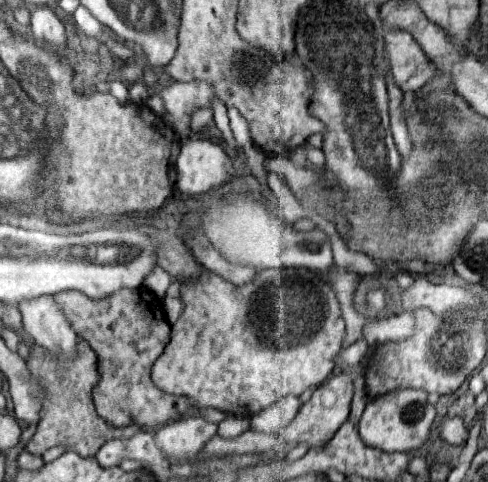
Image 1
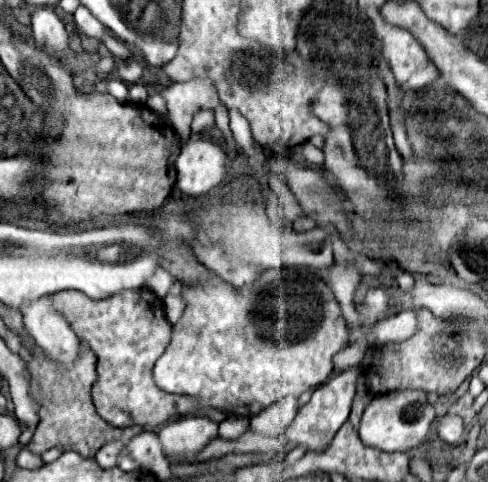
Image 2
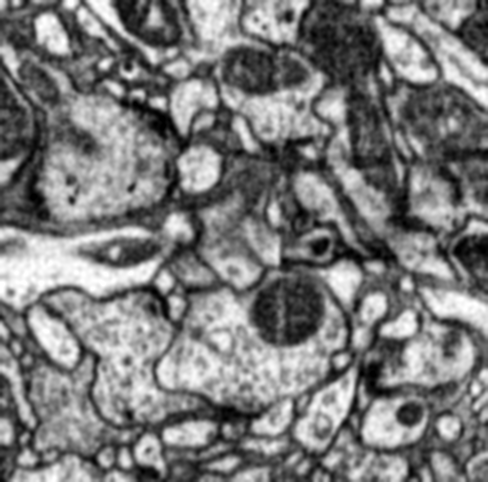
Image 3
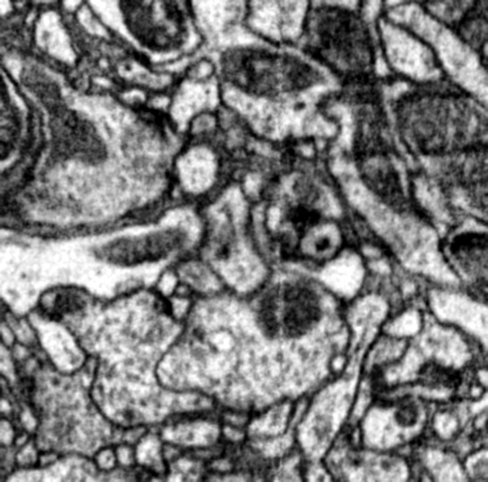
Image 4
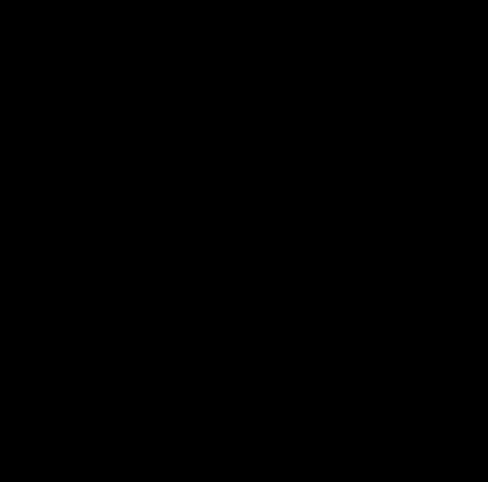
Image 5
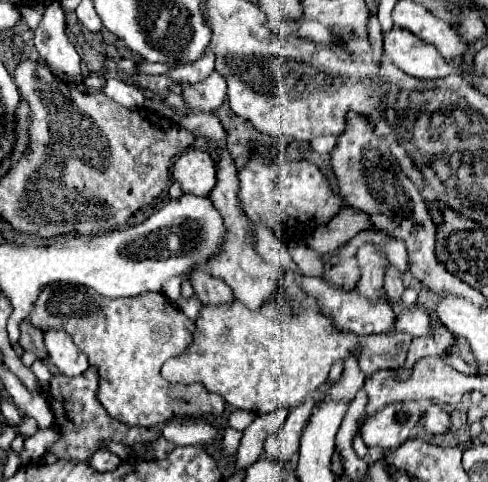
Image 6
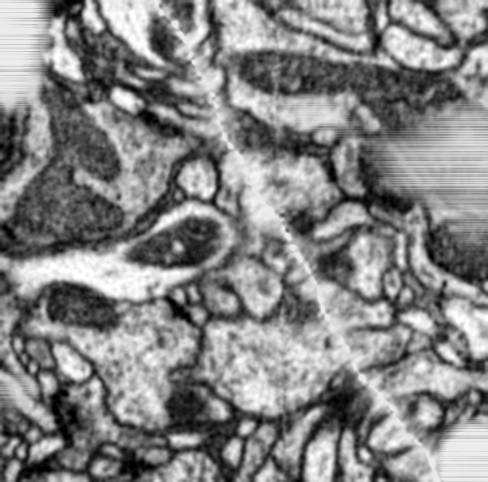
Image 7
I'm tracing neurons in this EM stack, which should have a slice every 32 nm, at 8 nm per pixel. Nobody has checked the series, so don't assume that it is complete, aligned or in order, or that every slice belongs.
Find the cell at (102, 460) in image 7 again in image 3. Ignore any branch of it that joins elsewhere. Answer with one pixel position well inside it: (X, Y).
(107, 458)

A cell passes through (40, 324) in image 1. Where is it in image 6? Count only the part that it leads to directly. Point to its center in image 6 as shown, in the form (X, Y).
(68, 359)

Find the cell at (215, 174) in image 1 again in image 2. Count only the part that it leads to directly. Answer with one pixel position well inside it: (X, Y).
(201, 166)

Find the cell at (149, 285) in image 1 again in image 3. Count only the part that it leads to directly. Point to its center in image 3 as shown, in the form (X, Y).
(165, 282)

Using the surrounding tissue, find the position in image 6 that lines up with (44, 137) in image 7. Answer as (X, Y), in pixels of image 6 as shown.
(41, 131)

